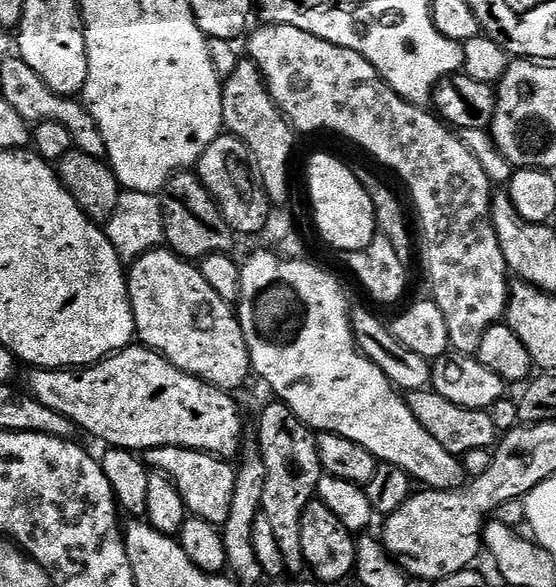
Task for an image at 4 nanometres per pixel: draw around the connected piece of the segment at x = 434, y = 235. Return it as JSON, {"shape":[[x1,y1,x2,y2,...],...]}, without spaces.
{"shape":[[264,23,261,29,255,29,247,38,247,60,253,61,262,71,274,103,283,111,293,130,303,135,329,129,340,137,349,137,374,160,381,161,404,180,416,204,416,217,420,220,418,257,424,260,424,269,432,284,431,300,435,301,438,311,442,311,446,319,446,331,450,331,448,344,455,352,474,355,478,351,478,343,482,343,482,335,505,320,510,288,510,270,492,222,494,186,486,171,482,171,482,163,474,159,463,140,435,112,399,97,384,82,382,75,378,75,376,68,358,55,358,51,338,47,289,25]]}

